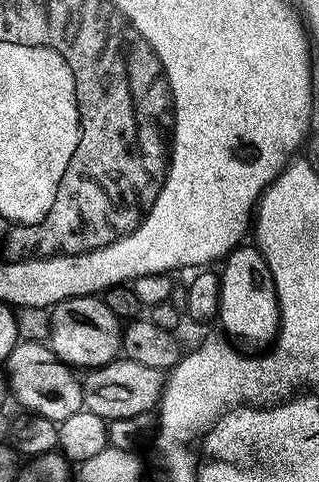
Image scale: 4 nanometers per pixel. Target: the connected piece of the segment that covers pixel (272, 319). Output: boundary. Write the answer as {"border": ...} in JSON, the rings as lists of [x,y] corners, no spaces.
{"border":[[[254,245],[234,247],[222,260],[219,277],[219,314],[222,334],[243,349],[267,349],[279,334],[279,302],[269,265]]]}

